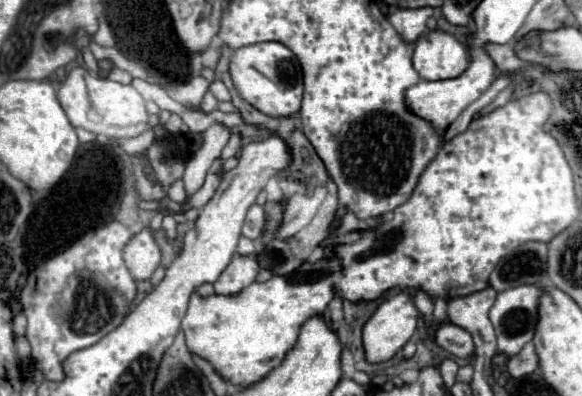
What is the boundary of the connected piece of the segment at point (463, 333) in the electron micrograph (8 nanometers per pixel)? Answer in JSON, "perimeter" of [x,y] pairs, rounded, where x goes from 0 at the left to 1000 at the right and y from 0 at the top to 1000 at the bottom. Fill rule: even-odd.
{"perimeter":[[[773,811],[759,816],[759,821],[749,831],[746,851],[749,851],[749,866],[753,866],[763,886],[770,886],[773,896],[780,896],[780,902],[801,907],[801,902],[814,896],[811,846],[808,846],[801,831],[787,826],[787,821],[773,816]]]}

